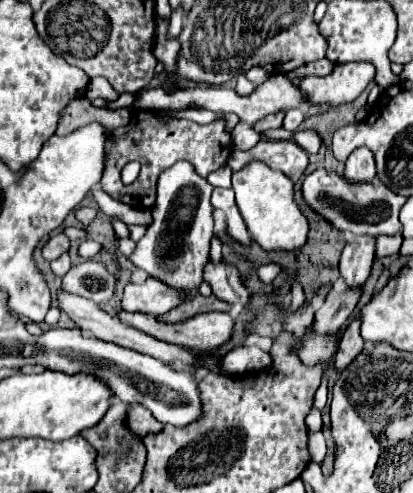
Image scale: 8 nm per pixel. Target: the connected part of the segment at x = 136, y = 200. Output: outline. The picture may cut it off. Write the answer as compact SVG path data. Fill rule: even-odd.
M140 110L134 114L134 118L128 126L116 128L114 136L116 138L114 138L114 144L110 146L108 160L106 160L108 162L106 164L108 186L114 186L114 190L120 190L118 196L114 196L116 200L130 204L130 206L142 206L142 208L150 208L154 204L158 176L166 168L176 164L178 160L192 162L196 172L206 178L210 172L224 166L230 152L232 152L232 138L230 138L230 132L226 130L224 118L218 118L206 126L200 126L196 122L190 122L190 120L178 120L178 118L164 120L164 112ZM130 160L138 160L142 164L142 170L140 170L138 178L126 186L120 180L120 170Z

